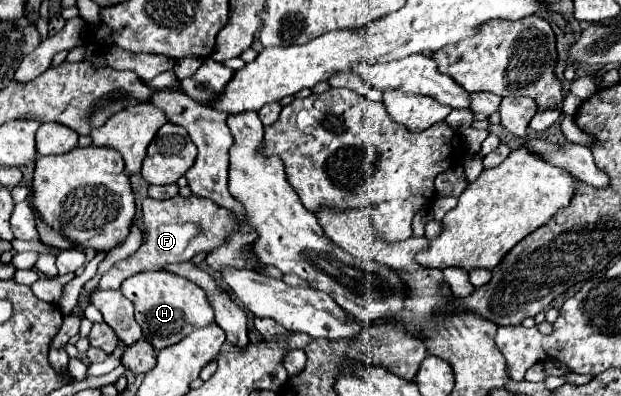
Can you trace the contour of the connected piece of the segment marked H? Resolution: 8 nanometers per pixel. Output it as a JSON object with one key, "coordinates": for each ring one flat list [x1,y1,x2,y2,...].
{"coordinates":[[170,271,138,273,126,279,122,283,122,289,122,293,134,303,134,317,144,331,144,339,150,341,156,351,176,345,192,331,214,323,214,309,206,297,206,291,190,279,174,275]]}

